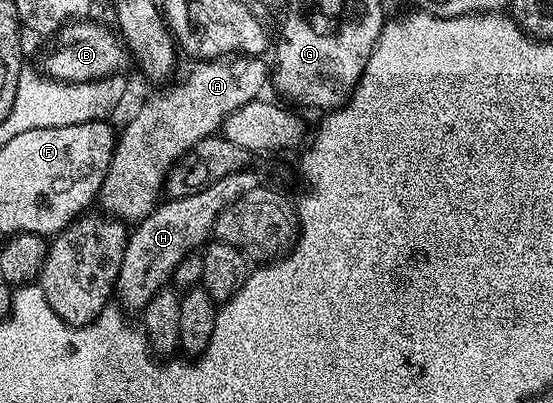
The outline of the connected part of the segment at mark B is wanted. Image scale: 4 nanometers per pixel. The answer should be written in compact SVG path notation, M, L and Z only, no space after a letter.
M95 19L73 20L55 33L52 49L44 56L43 71L53 80L66 80L69 84L81 84L87 80L100 80L104 76L114 76L121 71L124 63L129 63L128 49L123 40L111 27L103 28Z

